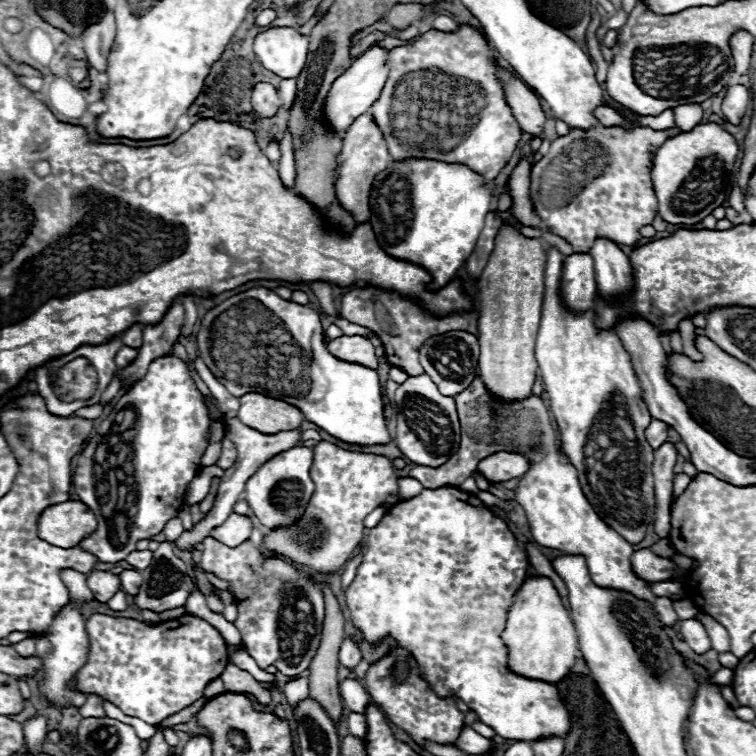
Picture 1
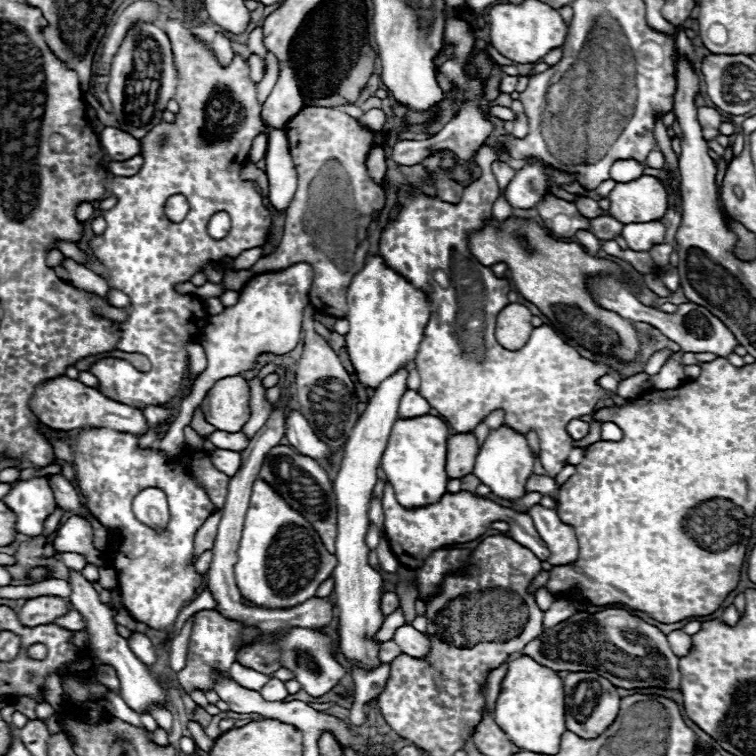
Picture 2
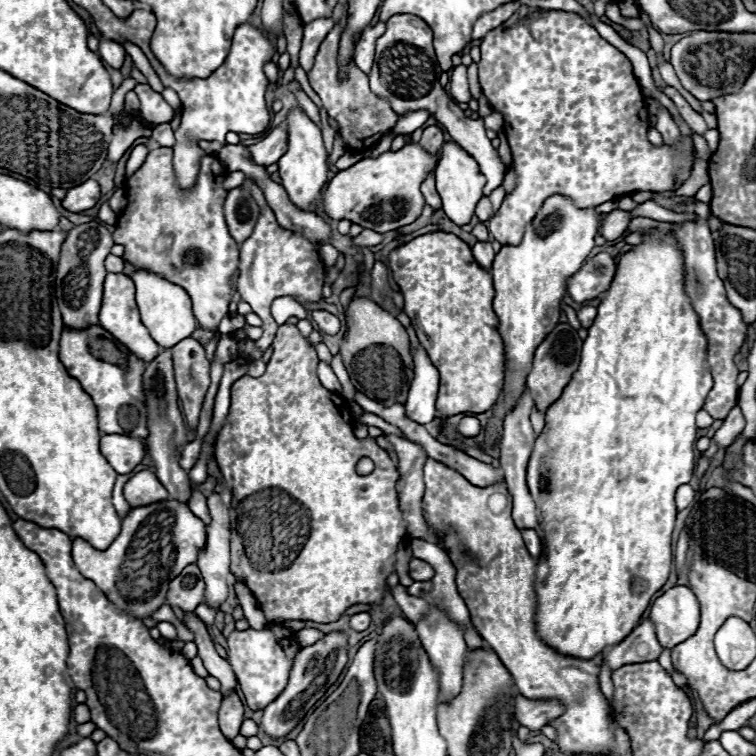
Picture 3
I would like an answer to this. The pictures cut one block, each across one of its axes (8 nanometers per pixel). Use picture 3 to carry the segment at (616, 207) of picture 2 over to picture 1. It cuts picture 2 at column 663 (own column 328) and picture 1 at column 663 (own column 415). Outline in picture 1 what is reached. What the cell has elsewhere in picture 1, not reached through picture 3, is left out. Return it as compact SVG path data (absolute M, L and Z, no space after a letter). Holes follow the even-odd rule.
M708 122L698 124L692 132L668 138L654 156L652 166L652 188L658 198L658 216L668 224L698 224L714 208L722 206L728 198L734 162L738 156L738 144L732 134L722 126Z

